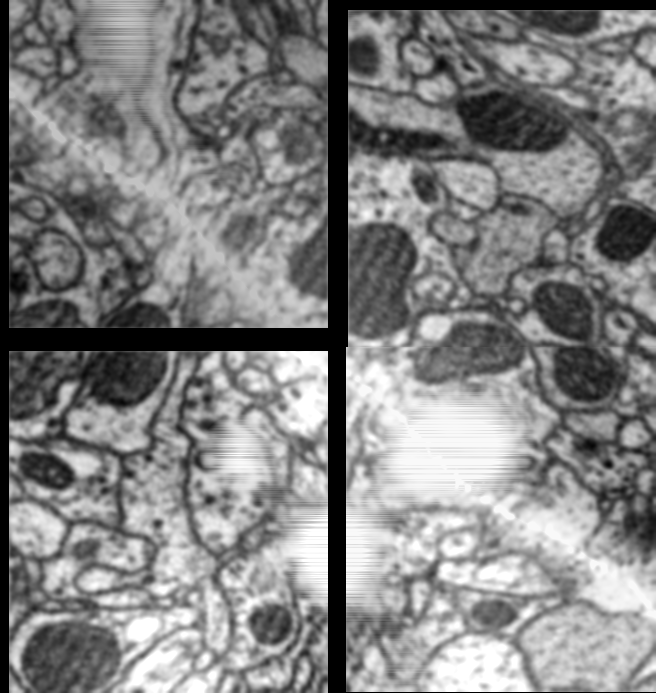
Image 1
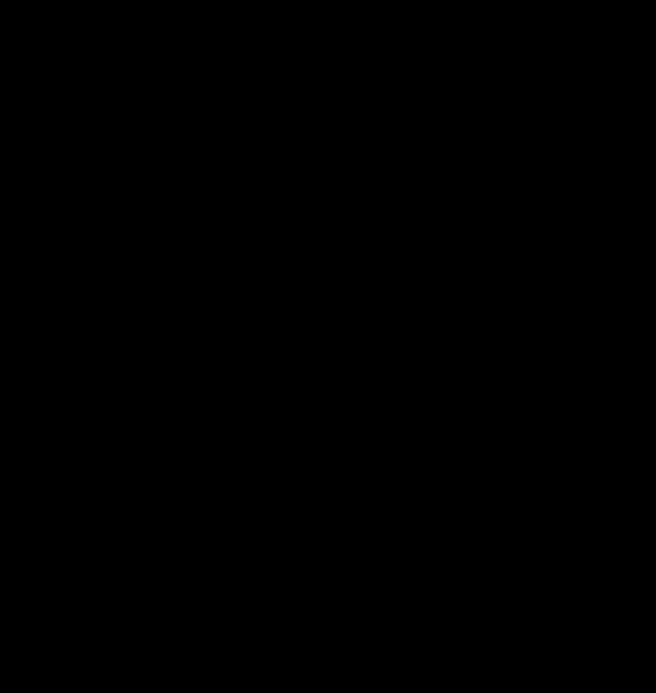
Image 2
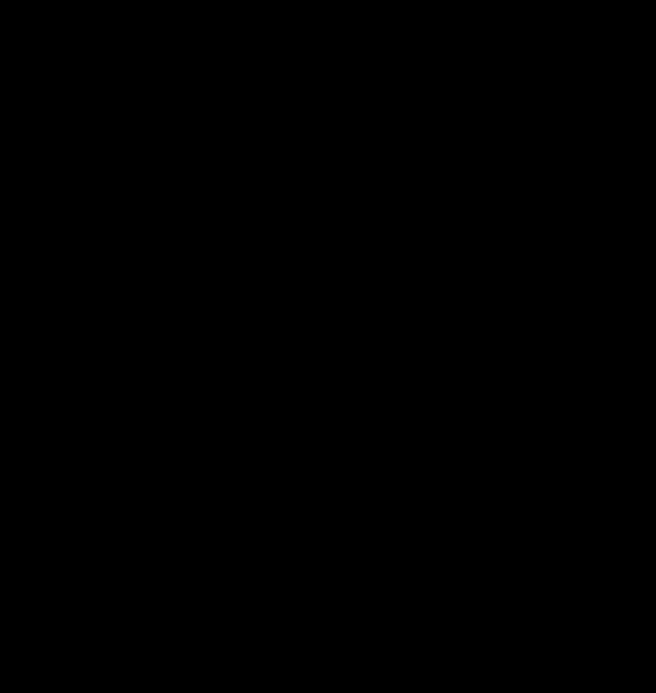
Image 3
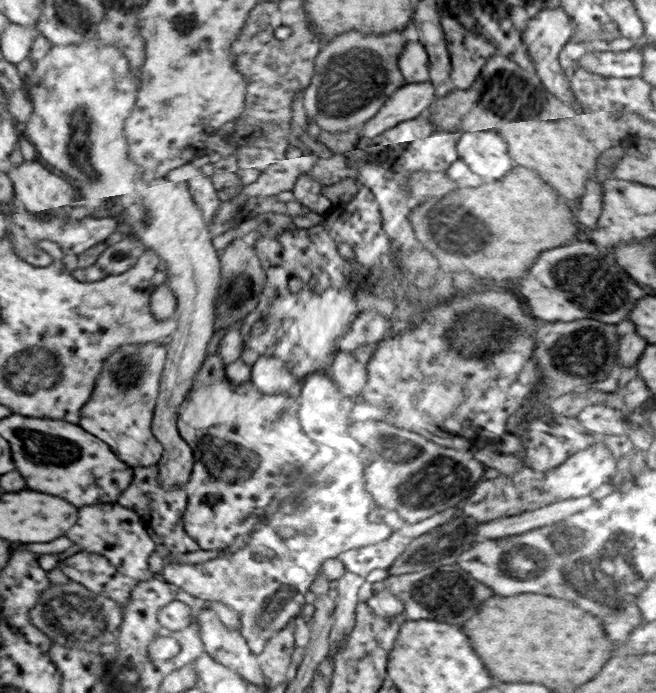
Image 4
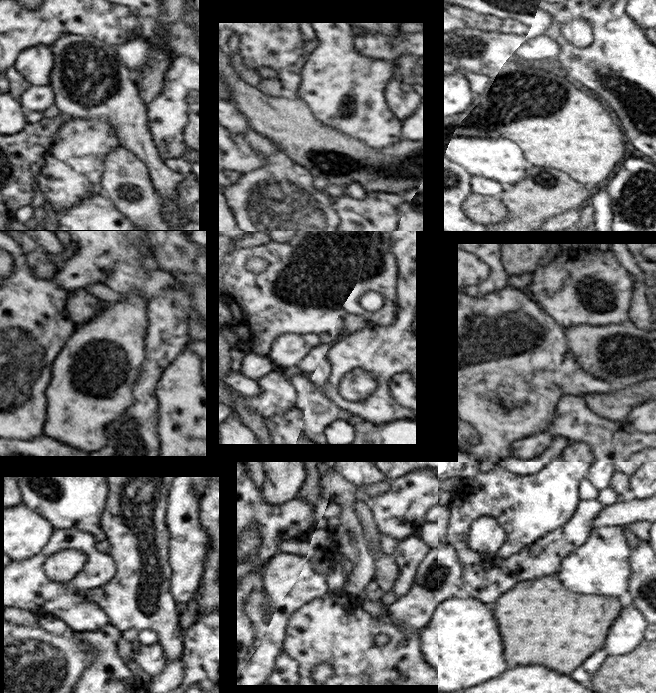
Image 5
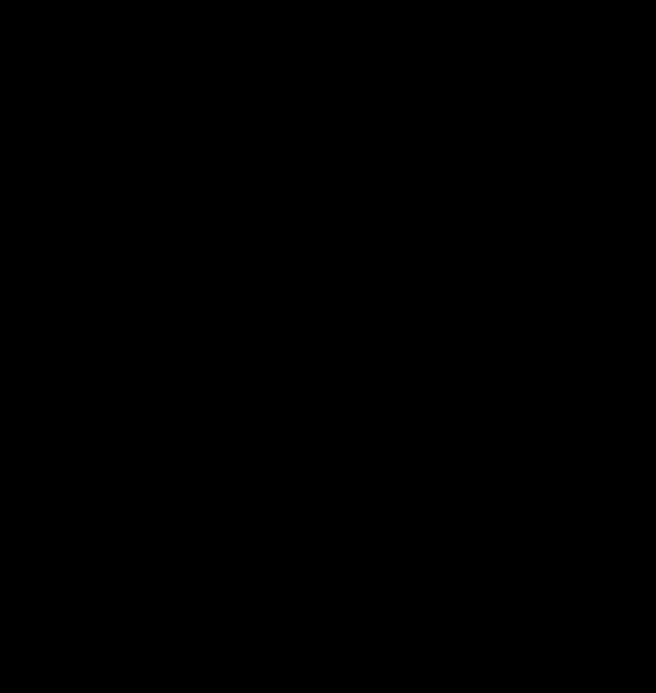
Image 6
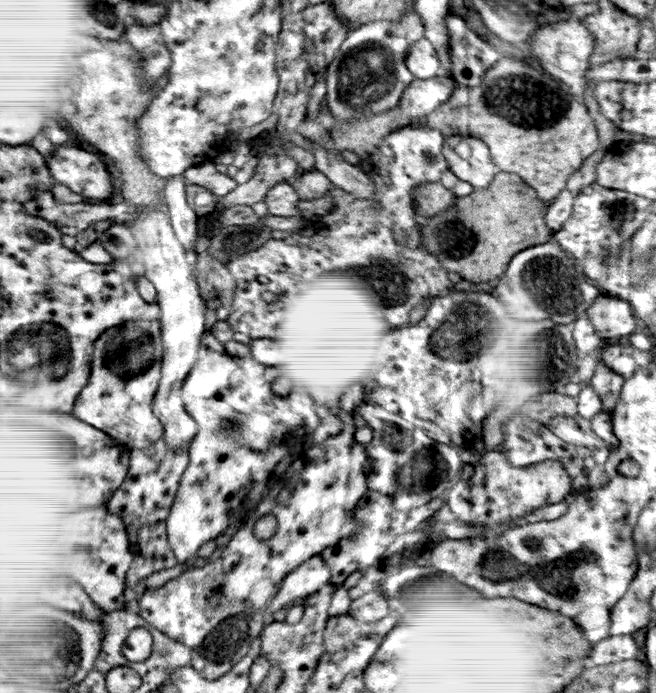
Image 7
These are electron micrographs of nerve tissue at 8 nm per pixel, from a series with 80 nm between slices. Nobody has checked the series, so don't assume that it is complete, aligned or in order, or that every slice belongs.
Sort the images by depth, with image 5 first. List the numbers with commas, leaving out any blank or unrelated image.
5, 1, 7, 4

